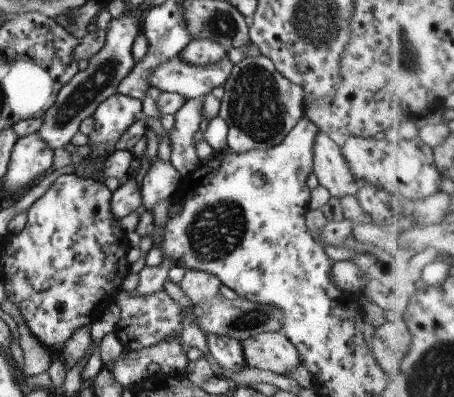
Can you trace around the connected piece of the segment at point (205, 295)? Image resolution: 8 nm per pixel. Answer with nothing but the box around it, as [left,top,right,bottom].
[179,270,220,302]

